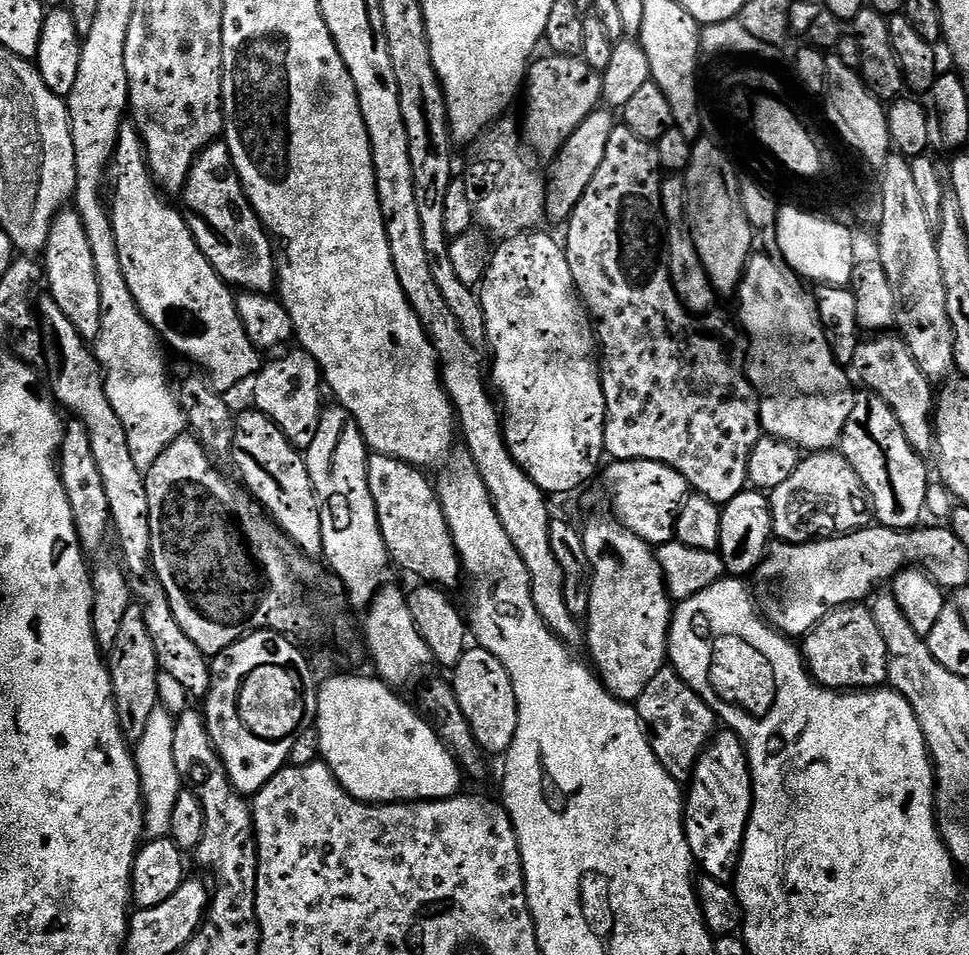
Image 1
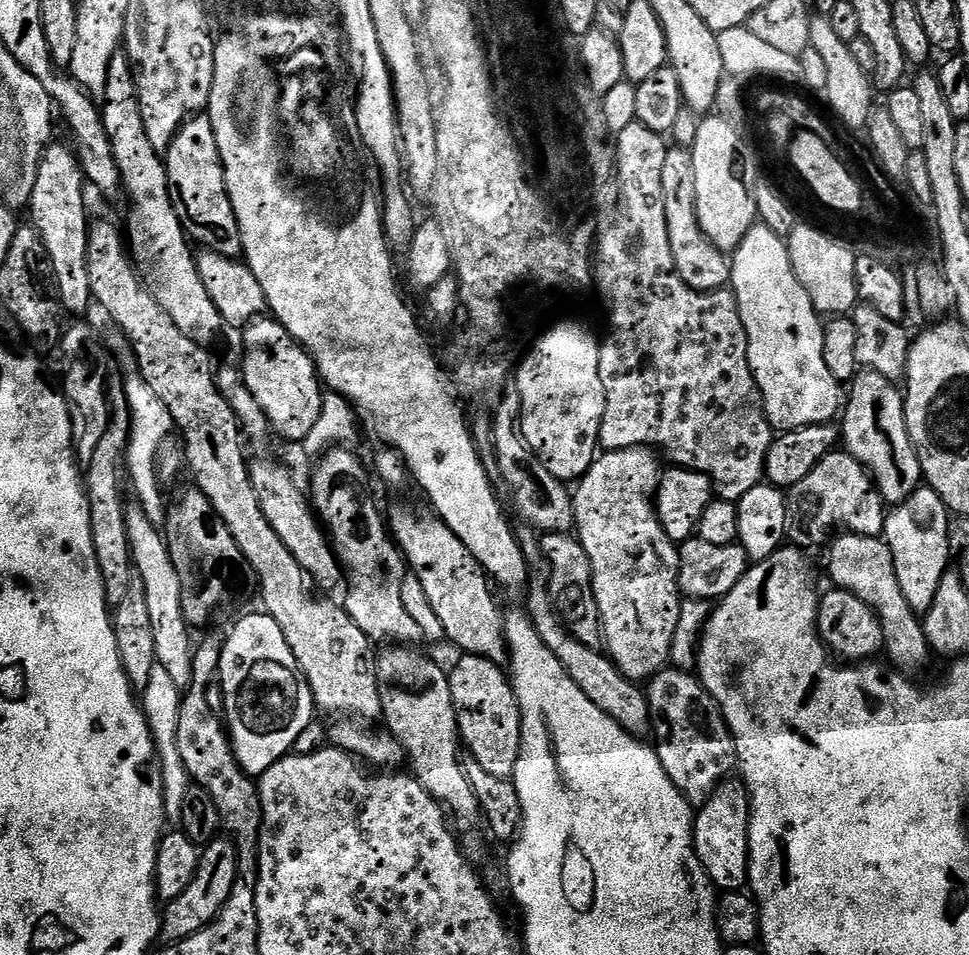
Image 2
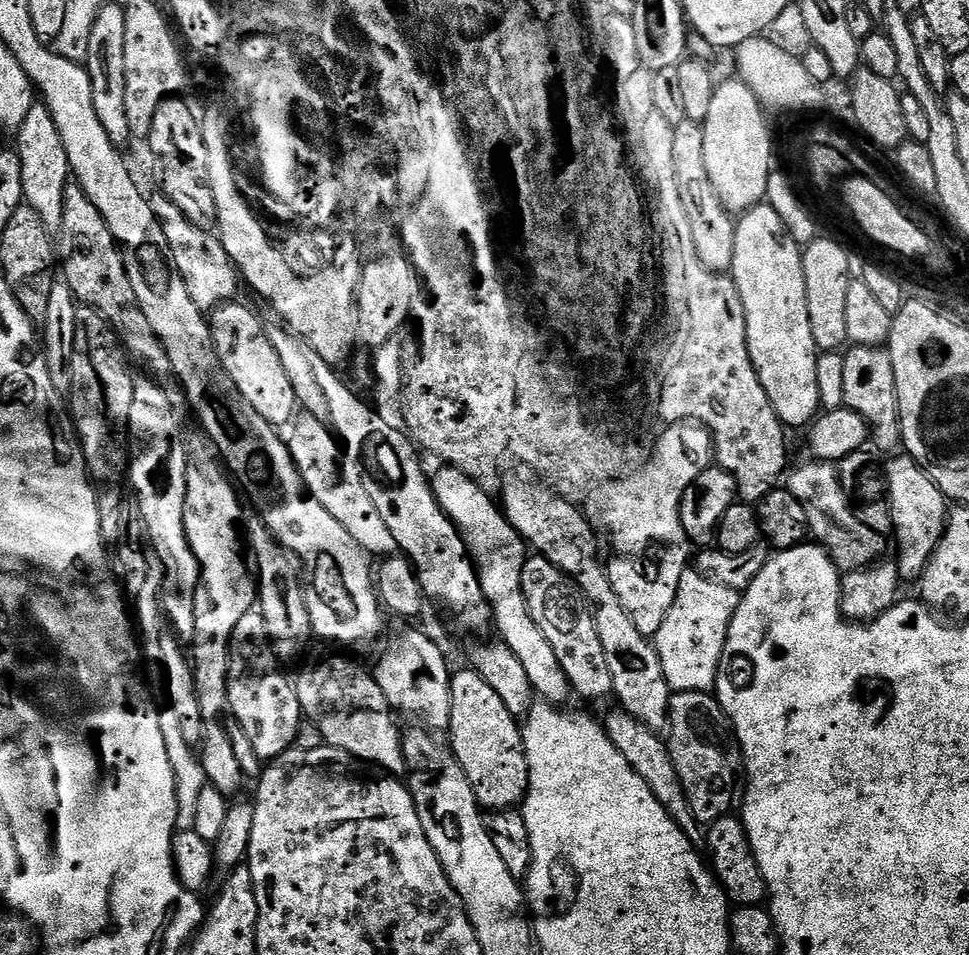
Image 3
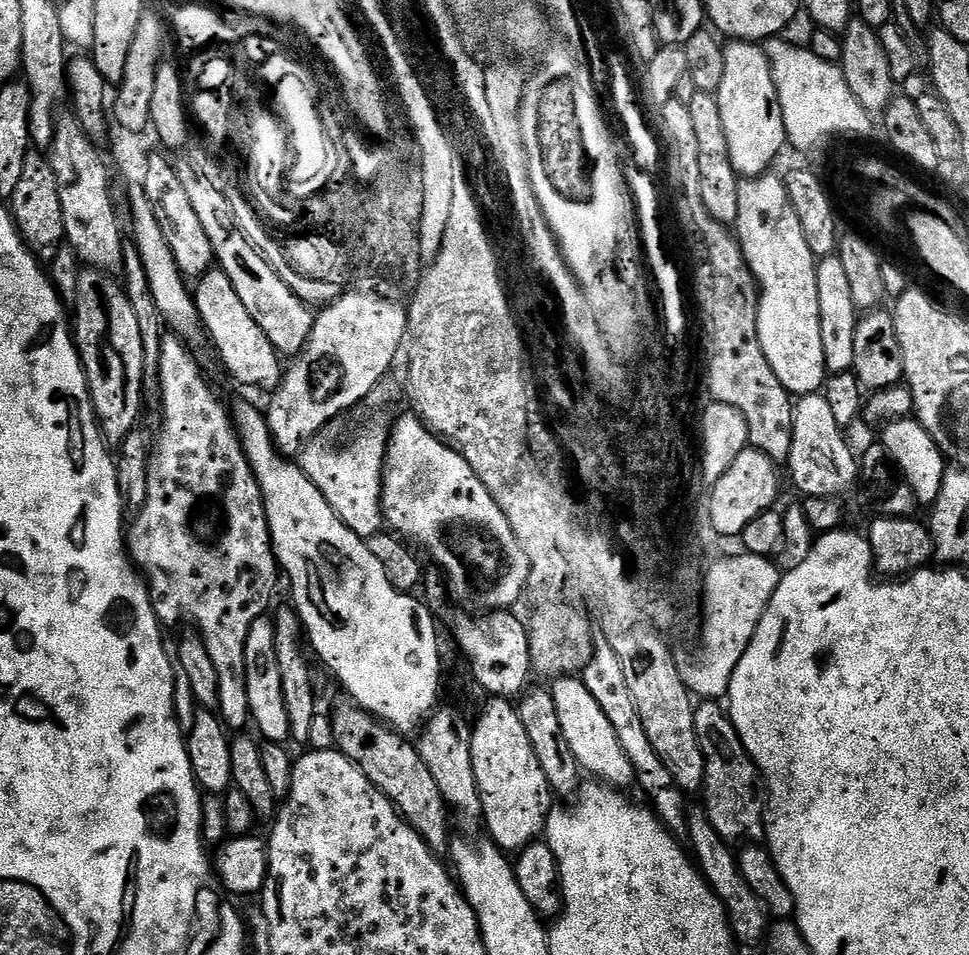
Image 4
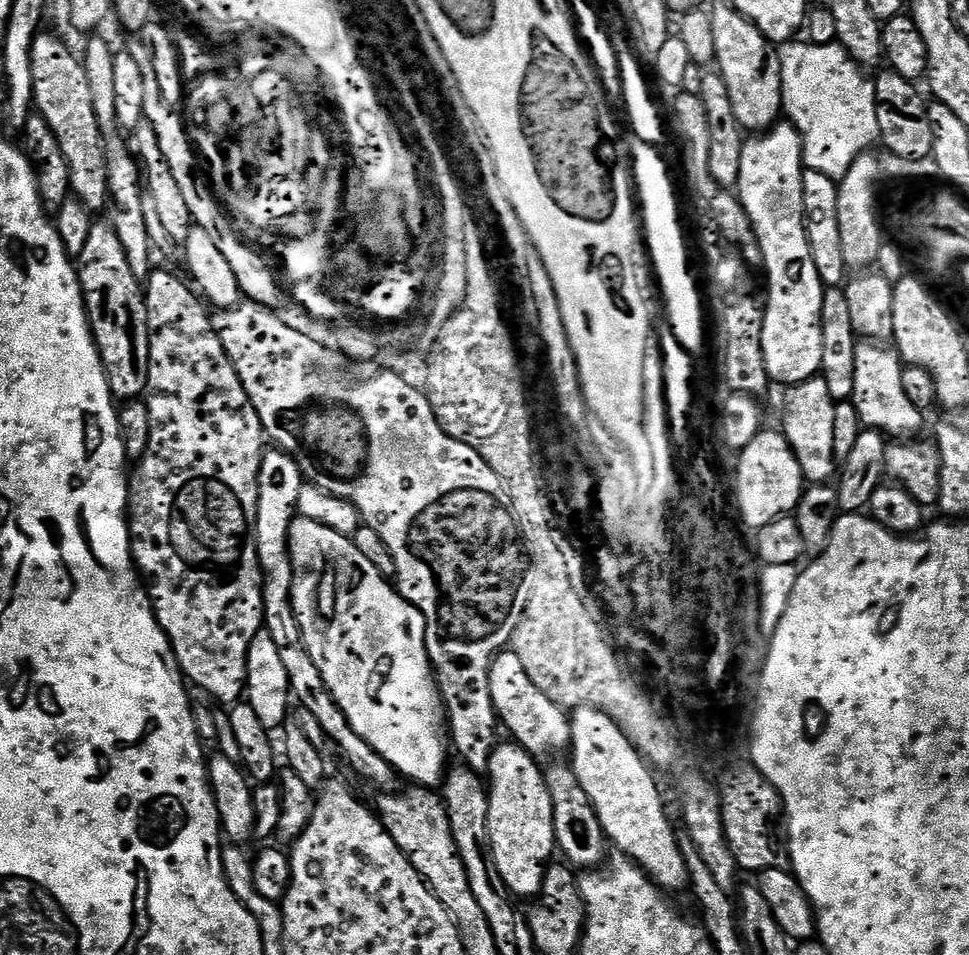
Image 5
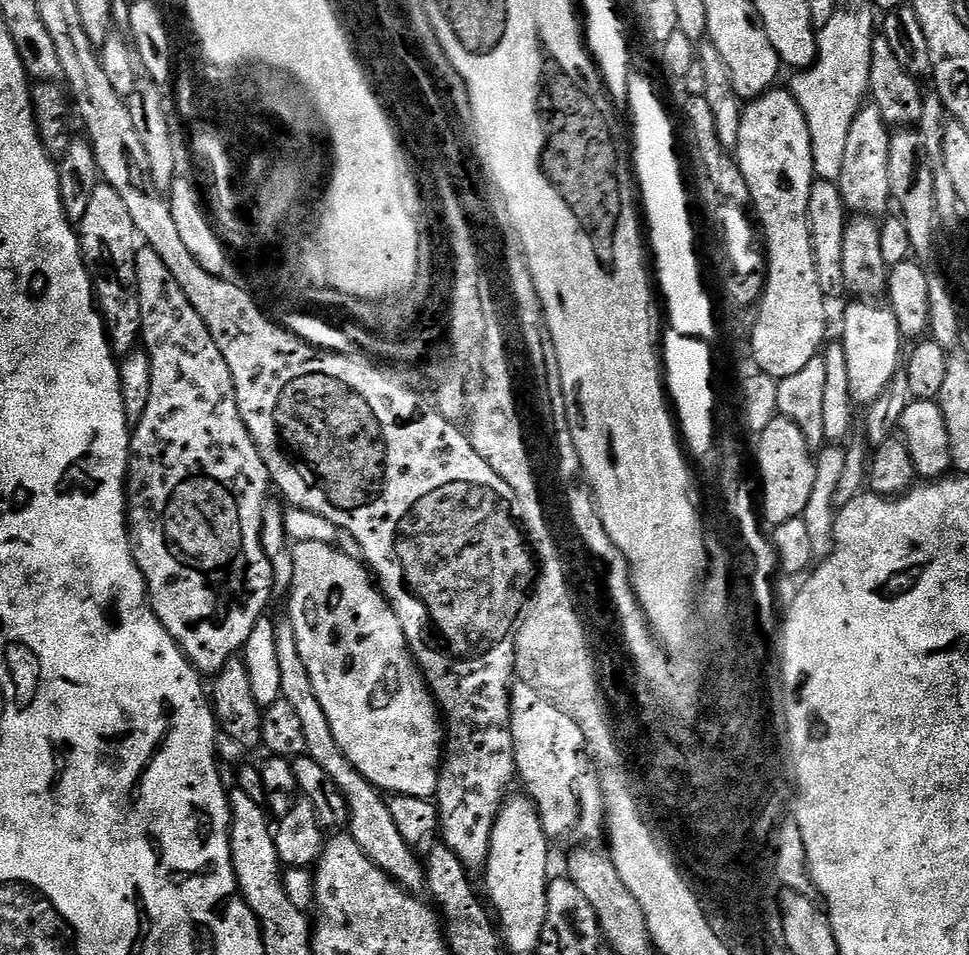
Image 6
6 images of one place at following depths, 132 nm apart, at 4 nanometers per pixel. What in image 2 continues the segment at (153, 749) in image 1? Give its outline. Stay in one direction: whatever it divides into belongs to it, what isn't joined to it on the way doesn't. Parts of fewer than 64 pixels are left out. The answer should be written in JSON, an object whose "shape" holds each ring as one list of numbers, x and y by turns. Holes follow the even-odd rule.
{"shape":[[156,664,150,673,150,682,142,690,142,711,152,731,152,741,156,744,160,773,164,779,164,815,172,822,179,821,182,802,186,802,190,787,188,771,184,769,182,754,178,751,178,714,181,699,182,689,174,684,169,671,162,670,162,666]]}

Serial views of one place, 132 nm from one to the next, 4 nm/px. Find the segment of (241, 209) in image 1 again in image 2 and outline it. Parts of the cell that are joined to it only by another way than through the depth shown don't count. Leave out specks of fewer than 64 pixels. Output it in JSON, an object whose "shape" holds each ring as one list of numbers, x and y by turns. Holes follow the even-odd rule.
{"shape":[[197,114,186,120,172,137,172,144,166,153,166,174,170,199,185,233,207,251,239,257,243,250,242,235,226,190,218,138,214,138,214,126,206,114]]}

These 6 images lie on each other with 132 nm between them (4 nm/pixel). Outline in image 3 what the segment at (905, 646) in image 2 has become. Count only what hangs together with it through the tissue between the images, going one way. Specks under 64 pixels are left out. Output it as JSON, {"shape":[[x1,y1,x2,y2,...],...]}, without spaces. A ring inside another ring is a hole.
{"shape":[[815,462,805,472,793,478,791,492,804,501,808,509,810,532,823,547,831,553,832,559,844,570,866,568,885,555,885,537,866,526,863,519,852,509,849,493,846,491,837,469,828,462]]}

